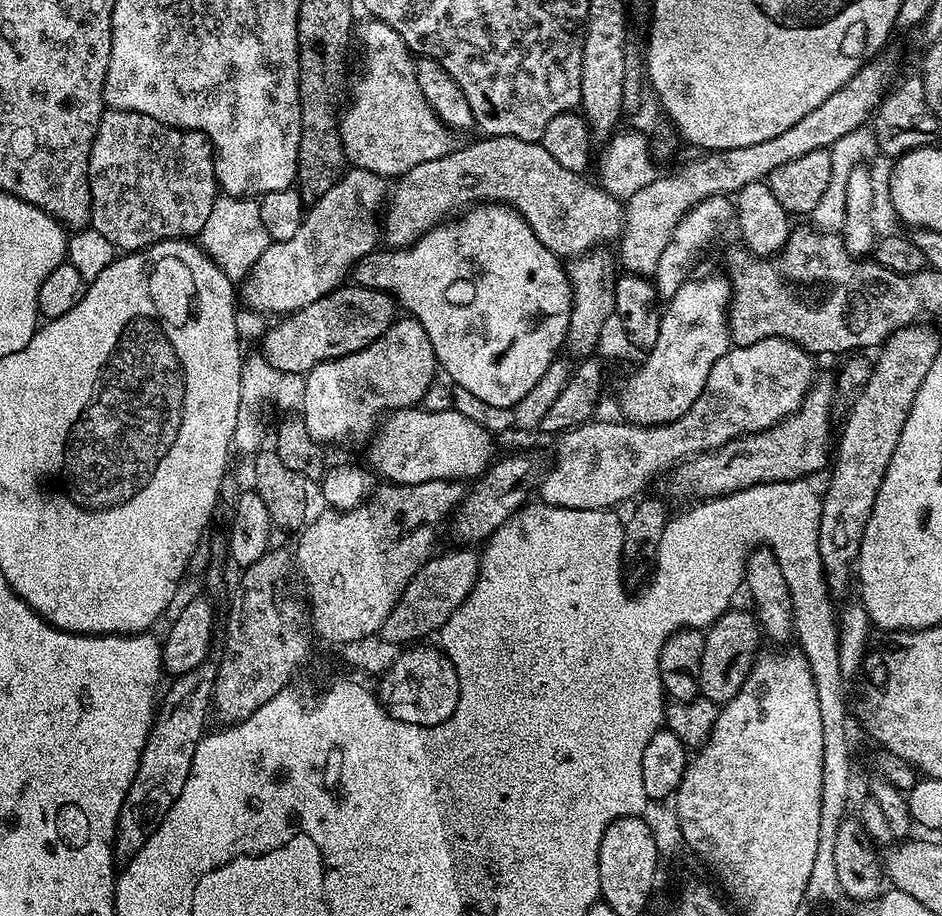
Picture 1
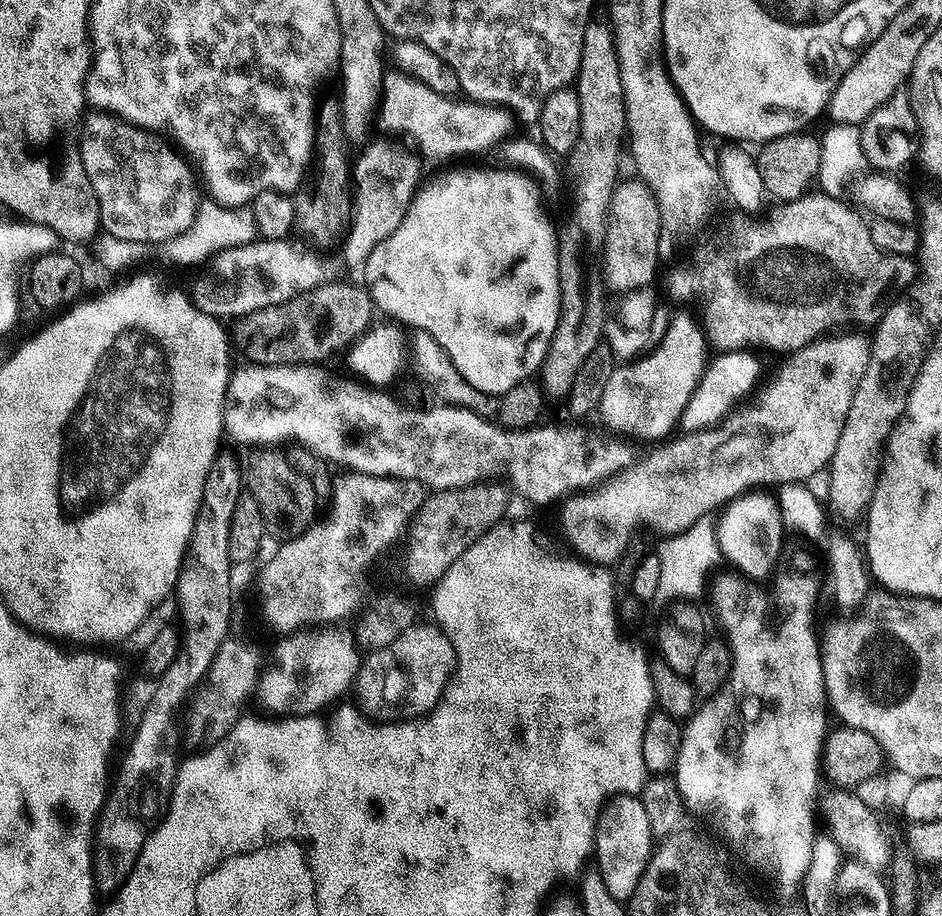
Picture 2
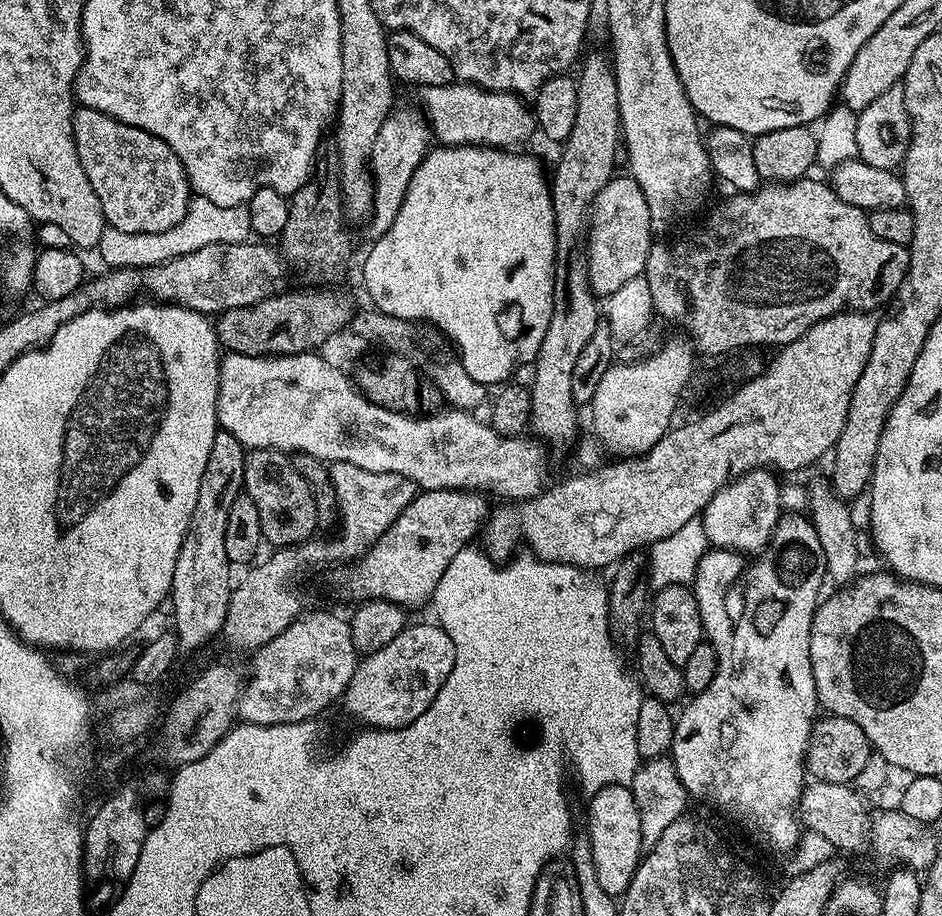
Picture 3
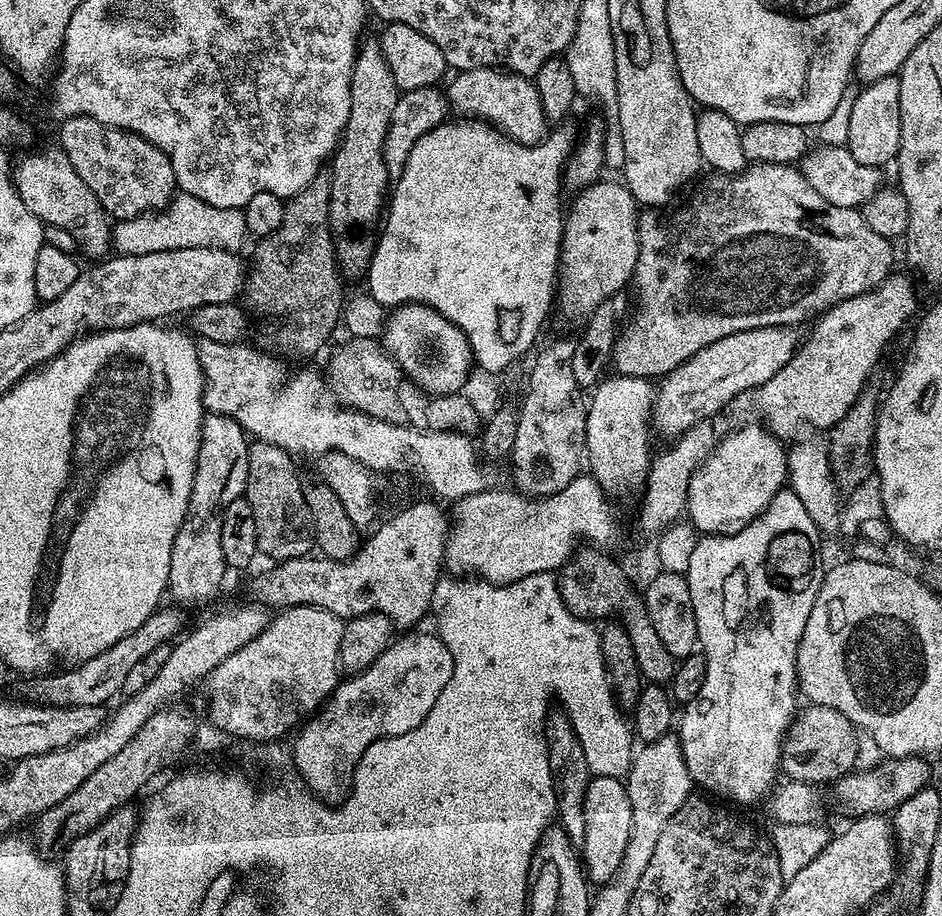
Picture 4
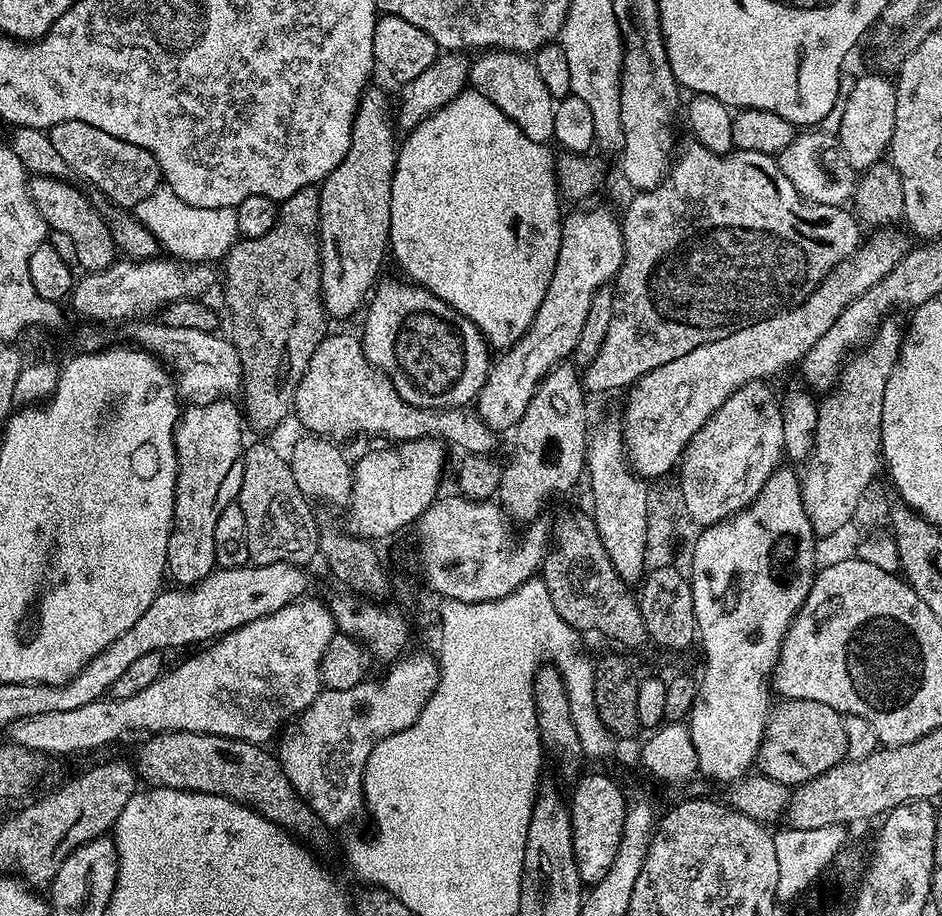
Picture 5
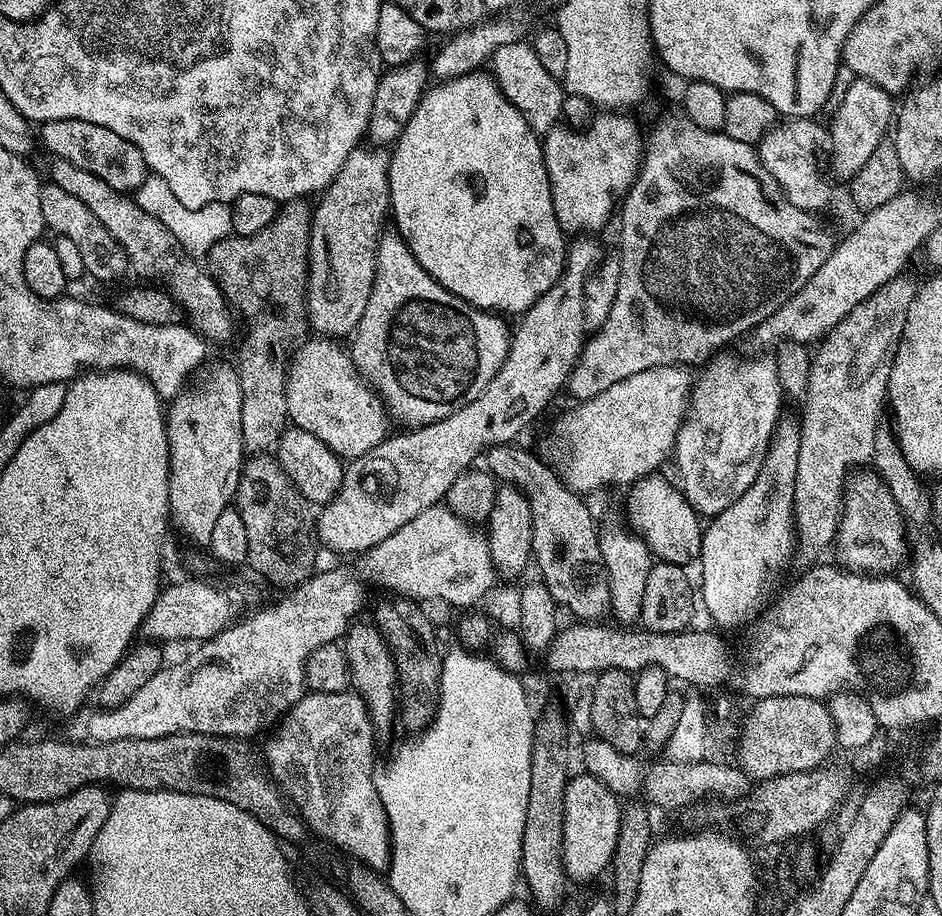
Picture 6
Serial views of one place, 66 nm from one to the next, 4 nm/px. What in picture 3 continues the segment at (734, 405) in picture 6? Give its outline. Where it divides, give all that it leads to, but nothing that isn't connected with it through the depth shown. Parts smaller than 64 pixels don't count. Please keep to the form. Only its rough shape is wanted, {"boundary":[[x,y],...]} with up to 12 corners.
{"boundary":[[768,470],[728,481],[702,513],[712,548],[759,554],[782,515]]}

